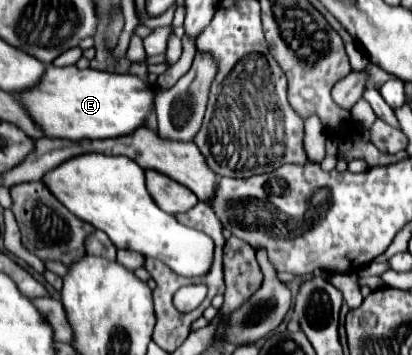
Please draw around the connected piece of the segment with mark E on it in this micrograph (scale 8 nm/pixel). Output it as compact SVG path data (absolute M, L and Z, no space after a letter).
M53 64L47 66L45 80L41 80L41 88L37 92L19 94L25 104L29 104L29 112L41 120L41 128L49 132L53 138L69 138L69 140L91 140L91 138L117 138L133 134L143 128L155 110L155 90L149 90L149 82L135 74L111 74L101 70L79 70L77 66L57 68Z

